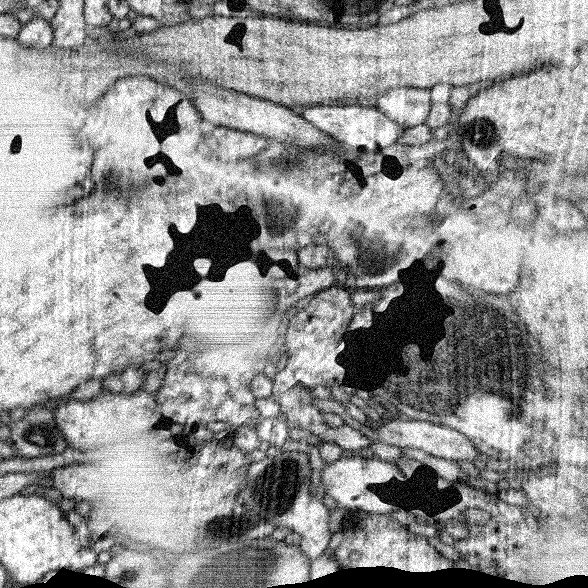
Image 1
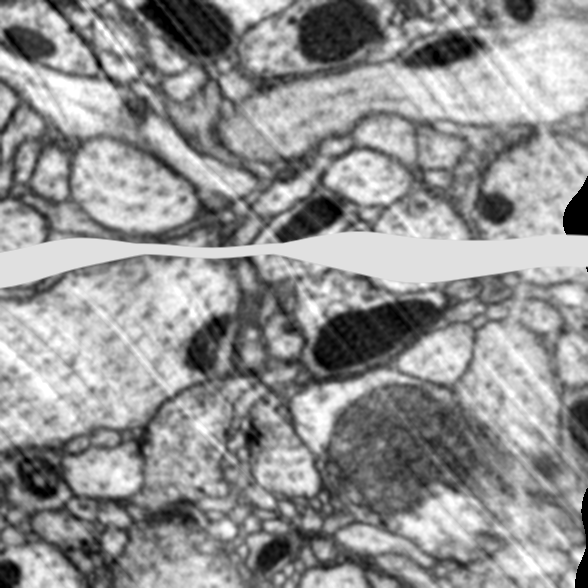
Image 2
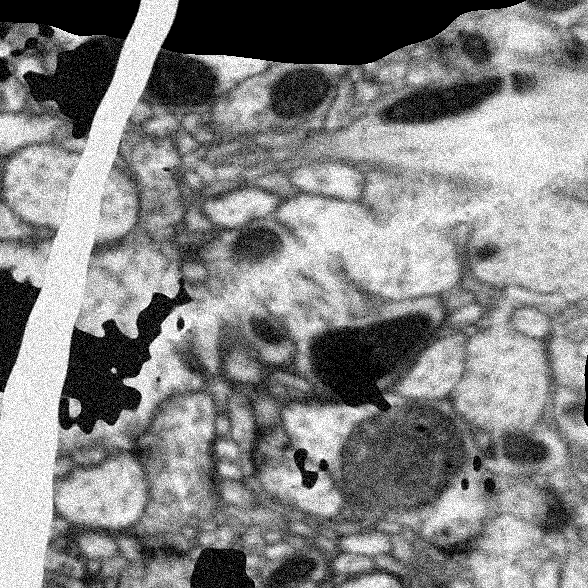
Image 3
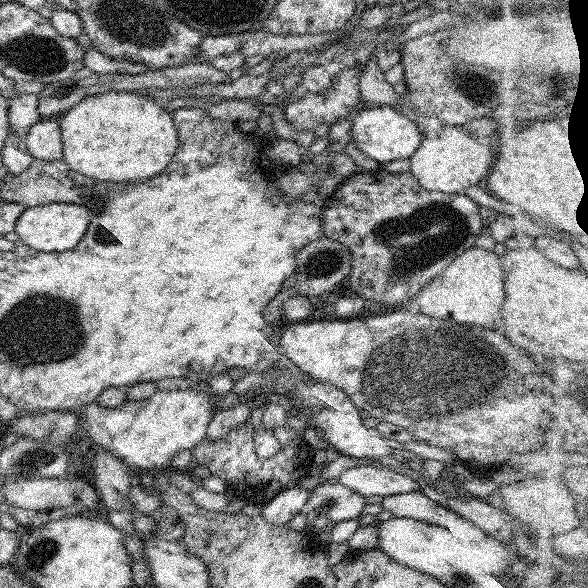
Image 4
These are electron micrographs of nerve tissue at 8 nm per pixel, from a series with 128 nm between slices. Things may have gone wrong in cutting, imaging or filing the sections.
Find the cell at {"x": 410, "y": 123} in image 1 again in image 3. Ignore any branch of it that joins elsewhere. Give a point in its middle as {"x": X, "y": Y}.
{"x": 341, "y": 181}

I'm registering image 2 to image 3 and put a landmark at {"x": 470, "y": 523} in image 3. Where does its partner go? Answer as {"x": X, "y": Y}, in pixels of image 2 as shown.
{"x": 478, "y": 538}

